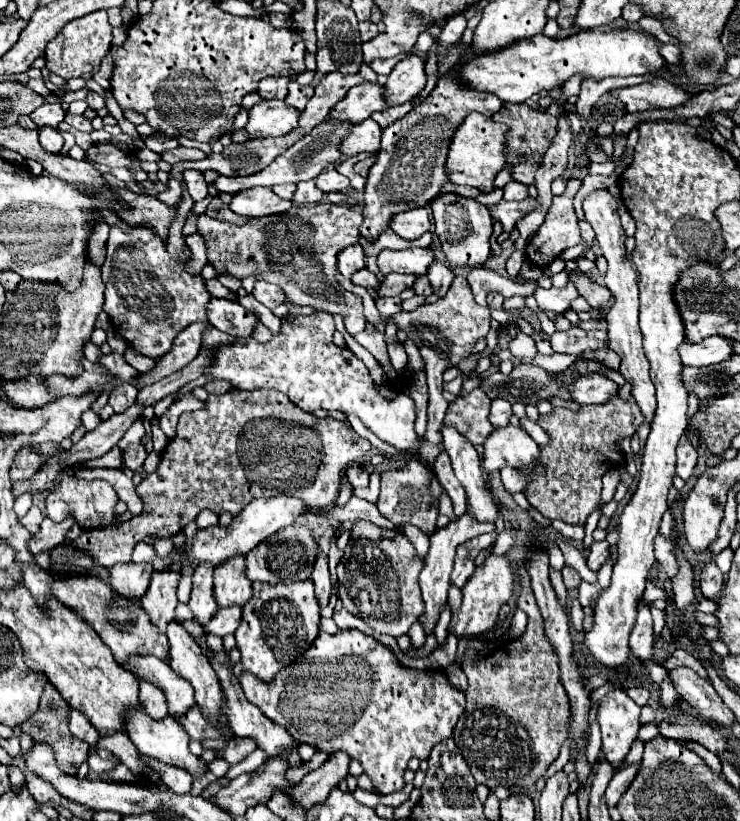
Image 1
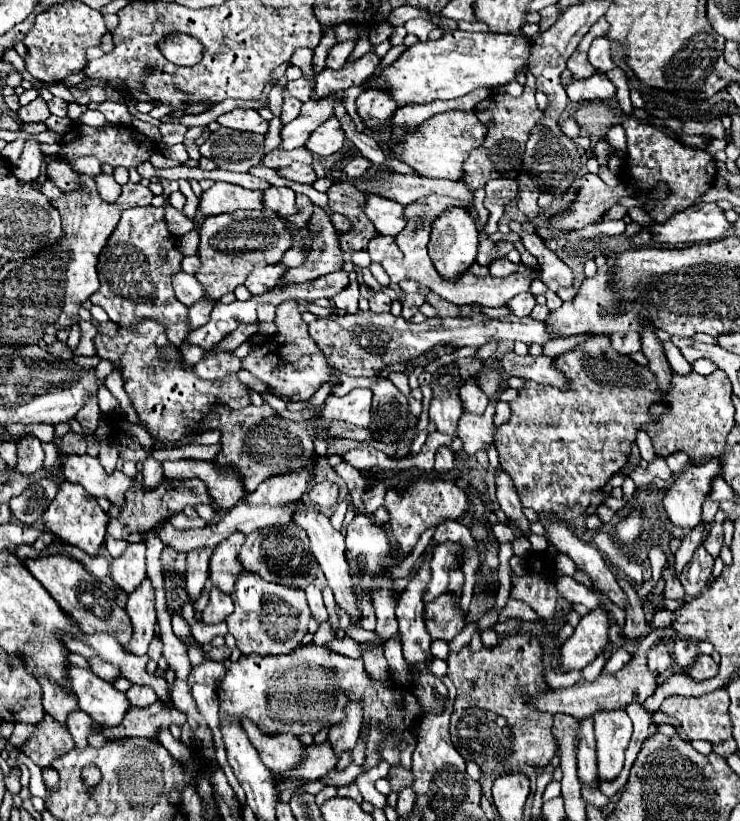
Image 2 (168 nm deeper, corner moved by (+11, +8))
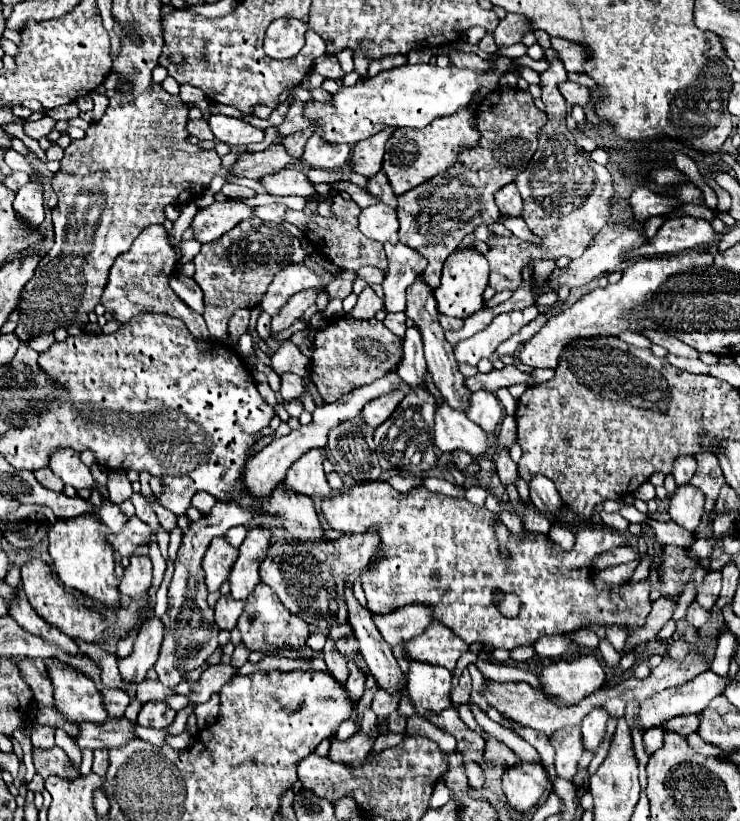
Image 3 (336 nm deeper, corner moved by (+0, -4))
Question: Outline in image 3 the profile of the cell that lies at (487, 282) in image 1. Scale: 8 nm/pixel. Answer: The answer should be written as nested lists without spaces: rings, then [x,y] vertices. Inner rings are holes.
[[[510,183],[510,185],[502,187],[502,191],[498,191],[496,205],[502,215],[514,215],[514,217],[522,215],[522,197],[514,183]]]

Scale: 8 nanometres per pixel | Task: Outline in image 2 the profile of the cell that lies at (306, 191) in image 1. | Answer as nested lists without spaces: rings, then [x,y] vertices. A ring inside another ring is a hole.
[[[269,187],[263,191],[263,207],[279,215],[295,213],[295,191],[289,187]]]

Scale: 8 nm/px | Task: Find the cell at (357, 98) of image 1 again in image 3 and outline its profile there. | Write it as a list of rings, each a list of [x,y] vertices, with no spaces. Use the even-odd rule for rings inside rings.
[[[270,145],[266,151],[252,153],[252,155],[242,155],[232,167],[230,175],[232,177],[246,177],[246,179],[262,179],[266,175],[274,175],[276,171],[282,171],[284,167],[292,163],[300,163],[302,157],[292,157],[286,147],[280,145]]]

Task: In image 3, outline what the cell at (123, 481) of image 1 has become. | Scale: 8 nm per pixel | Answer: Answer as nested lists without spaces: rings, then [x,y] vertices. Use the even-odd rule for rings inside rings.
[[[62,449],[50,457],[50,469],[76,491],[80,489],[96,489],[98,483],[92,477],[88,465],[84,465],[74,449]]]

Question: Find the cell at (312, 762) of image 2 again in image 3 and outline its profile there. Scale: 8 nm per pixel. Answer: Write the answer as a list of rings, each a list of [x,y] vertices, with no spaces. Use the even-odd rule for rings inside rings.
[[[374,727],[372,735],[366,735],[364,731],[358,731],[346,741],[336,741],[334,739],[334,743],[330,745],[330,757],[332,757],[332,761],[340,761],[340,763],[344,763],[352,769],[358,769],[366,761],[376,737],[378,737],[378,729]]]

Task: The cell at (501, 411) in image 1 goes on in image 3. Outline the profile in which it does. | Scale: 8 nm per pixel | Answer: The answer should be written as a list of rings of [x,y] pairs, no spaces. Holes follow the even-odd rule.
[[[476,391],[470,399],[470,411],[466,413],[486,433],[494,433],[502,421],[502,405],[494,393]]]

